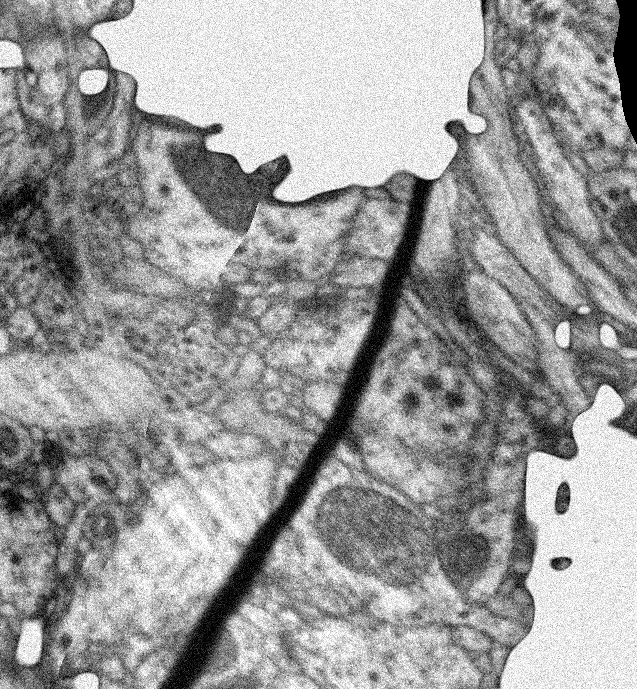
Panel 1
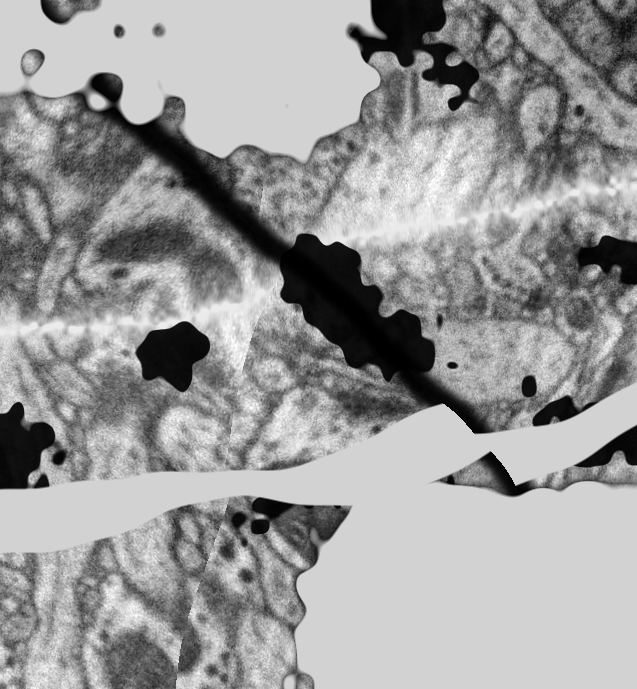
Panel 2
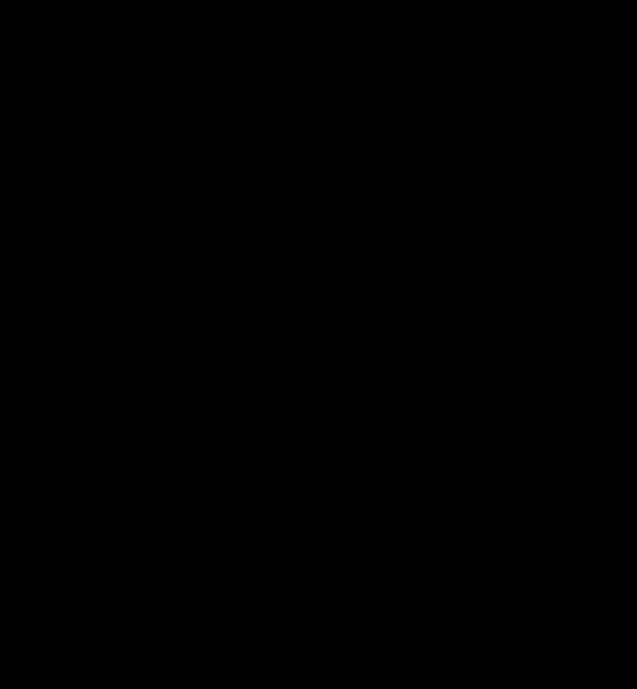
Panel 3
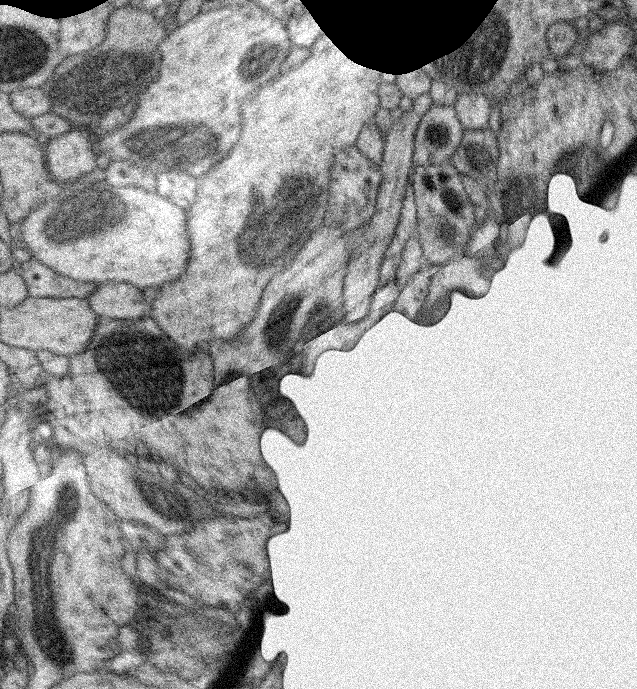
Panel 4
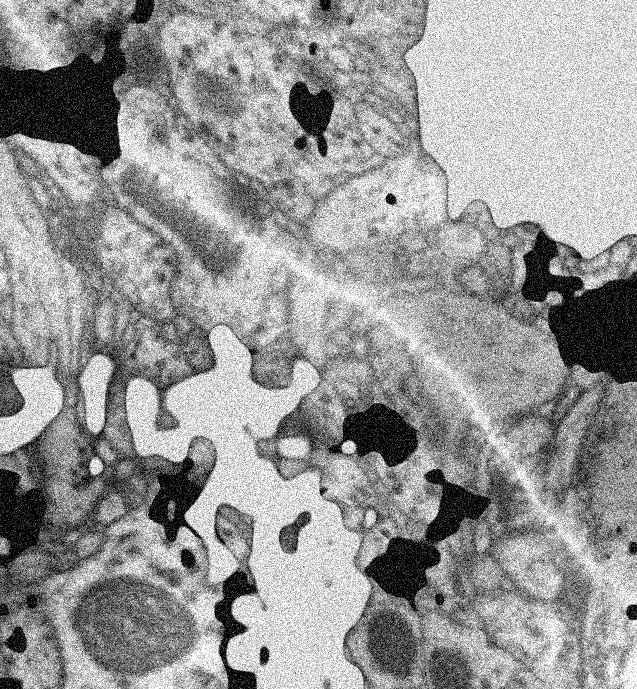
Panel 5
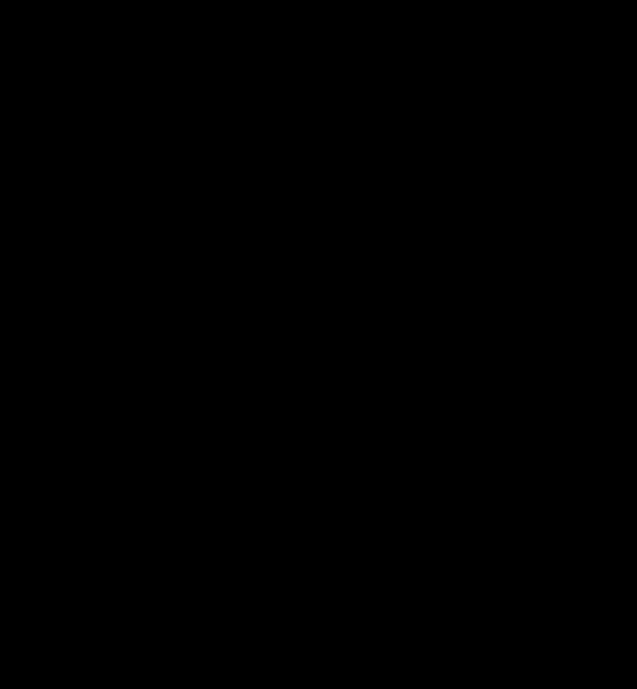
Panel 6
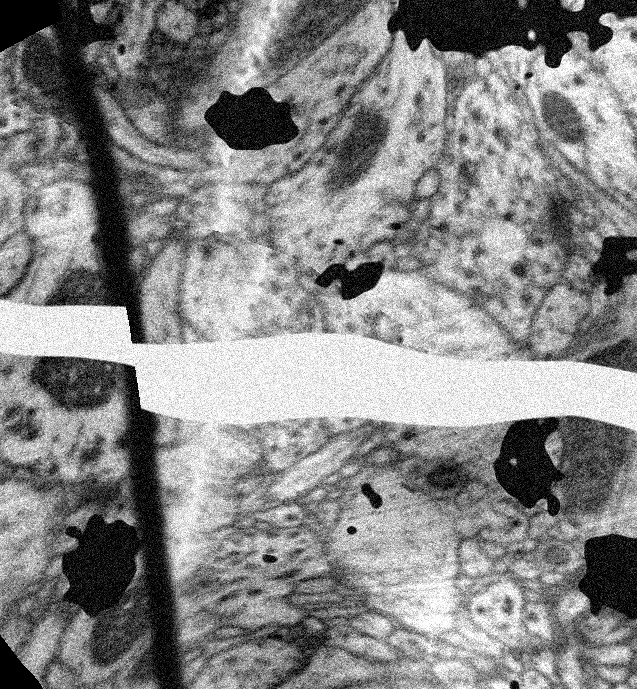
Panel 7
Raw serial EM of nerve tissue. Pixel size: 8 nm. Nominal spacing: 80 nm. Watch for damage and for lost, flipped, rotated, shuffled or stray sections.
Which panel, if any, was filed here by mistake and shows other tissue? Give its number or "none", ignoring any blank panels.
4

